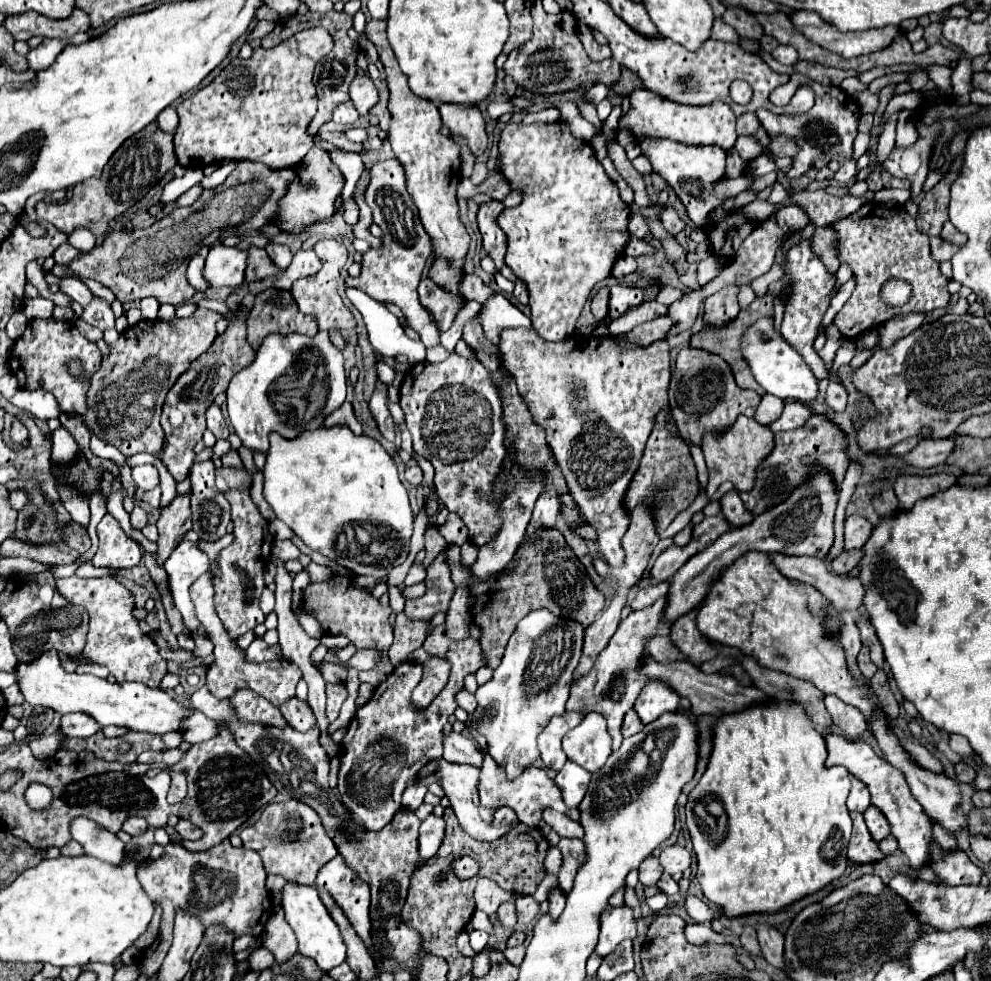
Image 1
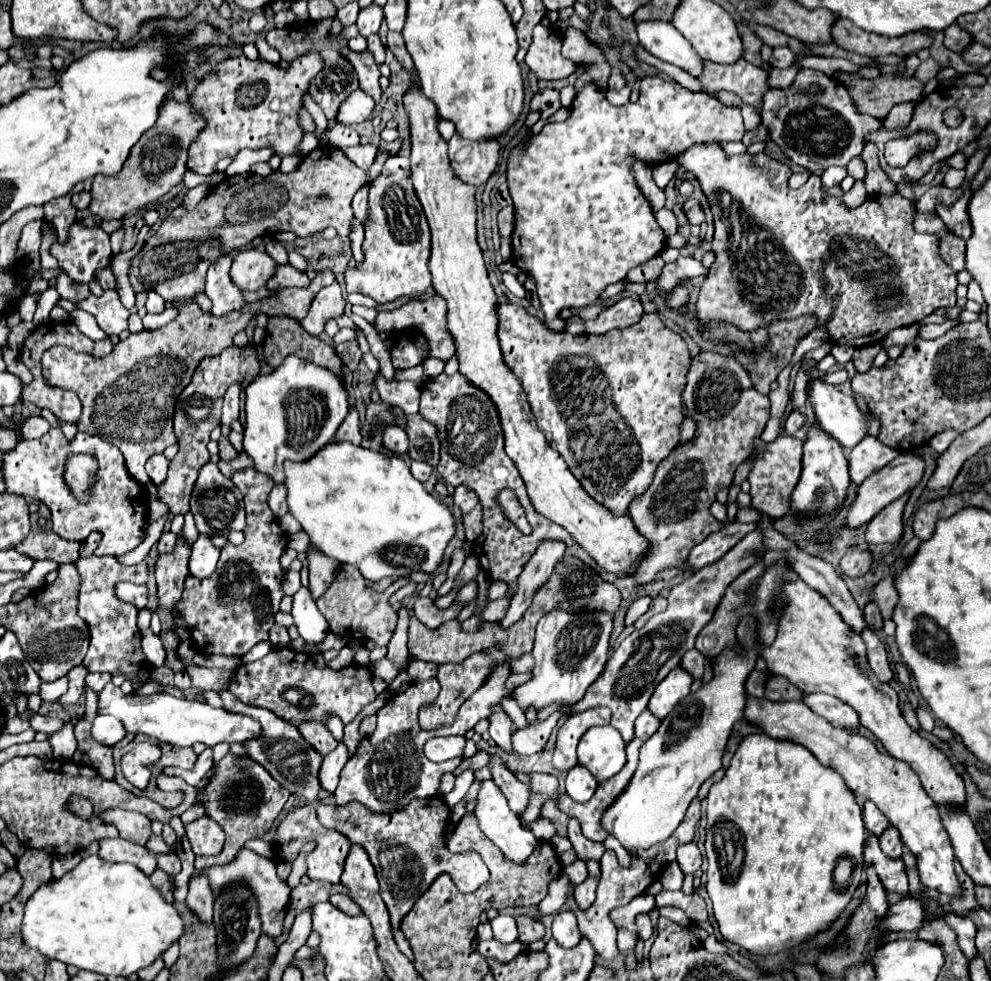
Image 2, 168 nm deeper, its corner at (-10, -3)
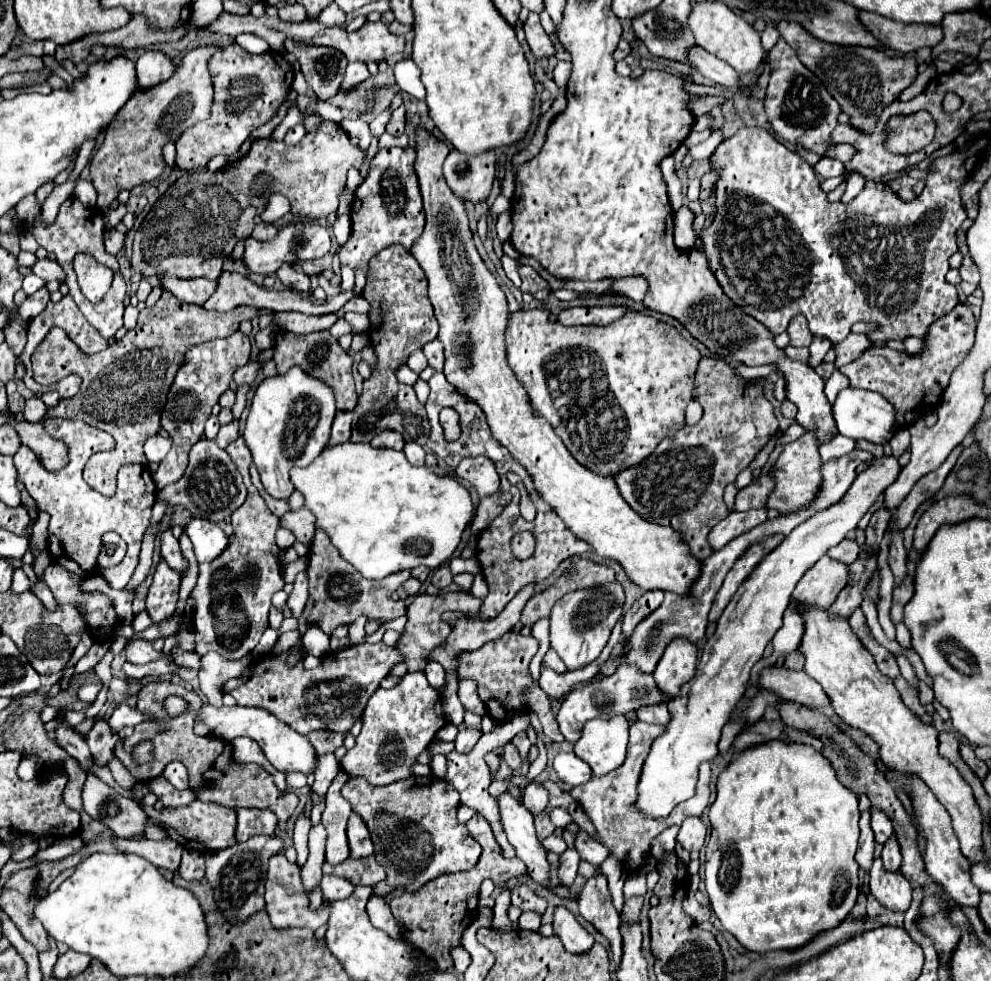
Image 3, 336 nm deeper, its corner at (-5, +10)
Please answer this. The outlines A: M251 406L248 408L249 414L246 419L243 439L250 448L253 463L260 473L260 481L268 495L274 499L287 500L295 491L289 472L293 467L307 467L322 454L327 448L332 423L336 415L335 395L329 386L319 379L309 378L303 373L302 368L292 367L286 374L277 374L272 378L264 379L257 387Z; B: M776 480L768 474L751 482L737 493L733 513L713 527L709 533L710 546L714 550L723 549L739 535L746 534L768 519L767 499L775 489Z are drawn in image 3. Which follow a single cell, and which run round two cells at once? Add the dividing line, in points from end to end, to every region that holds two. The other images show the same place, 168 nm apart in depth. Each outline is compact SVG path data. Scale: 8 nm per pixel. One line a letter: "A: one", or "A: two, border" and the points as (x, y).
A: one
B: two, border (766, 506), (750, 509), (734, 511)

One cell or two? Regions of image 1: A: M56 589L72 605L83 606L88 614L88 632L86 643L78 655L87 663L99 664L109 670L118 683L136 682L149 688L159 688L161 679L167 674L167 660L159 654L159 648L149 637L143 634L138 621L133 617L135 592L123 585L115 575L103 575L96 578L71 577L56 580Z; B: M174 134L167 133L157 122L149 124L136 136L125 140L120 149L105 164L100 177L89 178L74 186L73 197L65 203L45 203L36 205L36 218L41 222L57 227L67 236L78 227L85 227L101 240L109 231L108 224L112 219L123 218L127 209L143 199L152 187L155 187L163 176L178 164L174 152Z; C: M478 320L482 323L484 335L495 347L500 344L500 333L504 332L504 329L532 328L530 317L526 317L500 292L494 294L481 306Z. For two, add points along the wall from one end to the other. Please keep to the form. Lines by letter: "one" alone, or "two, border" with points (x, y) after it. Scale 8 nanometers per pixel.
A: one
B: one
C: one

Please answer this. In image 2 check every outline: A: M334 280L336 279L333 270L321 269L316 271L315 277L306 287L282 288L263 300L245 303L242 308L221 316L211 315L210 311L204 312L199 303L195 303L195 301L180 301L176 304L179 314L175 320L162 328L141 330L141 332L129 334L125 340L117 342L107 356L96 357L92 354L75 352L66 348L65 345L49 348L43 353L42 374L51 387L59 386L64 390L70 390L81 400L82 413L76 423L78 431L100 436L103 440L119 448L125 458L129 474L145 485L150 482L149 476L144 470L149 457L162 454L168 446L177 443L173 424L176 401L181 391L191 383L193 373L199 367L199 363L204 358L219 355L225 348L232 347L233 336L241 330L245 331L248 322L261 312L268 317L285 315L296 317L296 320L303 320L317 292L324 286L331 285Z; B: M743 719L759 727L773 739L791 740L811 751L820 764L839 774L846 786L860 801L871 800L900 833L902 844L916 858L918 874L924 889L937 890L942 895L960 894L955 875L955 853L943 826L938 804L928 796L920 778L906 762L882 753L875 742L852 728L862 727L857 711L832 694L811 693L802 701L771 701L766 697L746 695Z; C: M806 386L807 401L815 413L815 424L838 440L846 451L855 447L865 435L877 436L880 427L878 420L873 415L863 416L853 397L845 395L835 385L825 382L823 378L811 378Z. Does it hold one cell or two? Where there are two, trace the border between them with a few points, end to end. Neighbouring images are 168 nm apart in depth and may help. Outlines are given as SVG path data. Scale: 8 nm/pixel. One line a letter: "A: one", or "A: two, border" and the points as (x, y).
A: one
B: two, border (801, 701), (833, 725), (851, 729)
C: one

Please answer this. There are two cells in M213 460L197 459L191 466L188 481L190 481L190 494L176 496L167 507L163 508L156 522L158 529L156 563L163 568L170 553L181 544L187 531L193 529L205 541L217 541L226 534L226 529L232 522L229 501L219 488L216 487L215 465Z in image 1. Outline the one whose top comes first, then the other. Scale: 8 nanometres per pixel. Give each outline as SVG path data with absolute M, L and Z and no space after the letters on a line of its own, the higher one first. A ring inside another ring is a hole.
M197 459L188 476L192 529L205 541L217 541L223 537L232 522L229 501L216 487L213 463L211 459Z
M190 494L176 496L163 508L156 522L158 529L156 563L163 568L170 553L181 544L187 531L192 529Z

